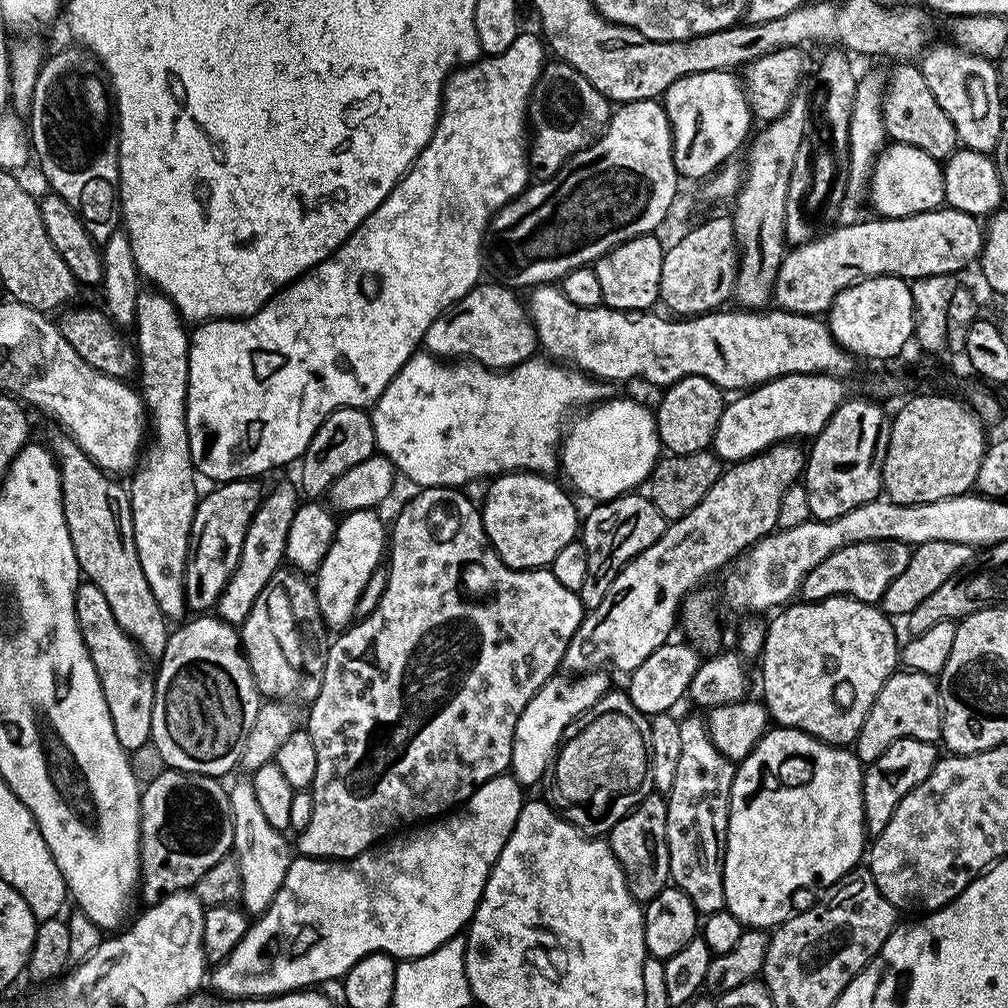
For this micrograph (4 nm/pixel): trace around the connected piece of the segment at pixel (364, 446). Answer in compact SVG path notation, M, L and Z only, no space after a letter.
M342 407L336 412L330 413L320 423L320 429L314 434L310 446L304 451L299 461L300 484L298 488L305 497L320 498L328 491L350 466L358 466L358 462L366 462L376 452L376 439L374 438L374 426L372 417L365 409Z

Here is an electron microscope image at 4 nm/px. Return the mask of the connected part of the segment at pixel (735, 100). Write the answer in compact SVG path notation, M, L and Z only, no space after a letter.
M731 71L723 72L699 72L678 78L668 89L664 91L662 103L668 121L672 127L672 157L677 173L688 180L700 180L711 177L721 166L727 165L728 160L740 147L745 147L750 133L753 131L754 117L748 108L748 96L744 92L744 85L736 80Z

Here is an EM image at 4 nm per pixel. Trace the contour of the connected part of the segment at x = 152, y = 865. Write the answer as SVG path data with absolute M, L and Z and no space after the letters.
M165 767L164 771L158 774L158 778L147 781L143 785L140 794L140 883L138 885L138 896L139 899L145 900L143 902L145 905L156 904L162 897L169 896L175 892L195 889L198 878L202 878L202 874L206 874L206 870L210 870L210 866L214 866L214 862L218 862L223 856L229 855L233 851L234 822L231 820L231 798L229 789L225 785L222 786L220 784L223 783L214 776L180 772L177 768Z

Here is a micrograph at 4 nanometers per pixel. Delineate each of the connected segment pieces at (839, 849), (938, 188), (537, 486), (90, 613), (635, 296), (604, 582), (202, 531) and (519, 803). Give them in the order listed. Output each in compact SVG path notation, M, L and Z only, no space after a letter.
M769 727L754 750L745 760L739 761L736 777L732 783L730 794L730 810L728 811L728 844L724 848L724 889L726 890L725 909L738 918L745 928L775 929L793 915L792 895L808 888L811 884L828 884L835 886L841 878L861 863L866 852L866 829L864 827L864 807L862 806L862 782L864 768L851 747L839 744L823 744L818 738L806 734L797 728Z
M889 143L884 151L876 158L872 167L872 178L866 189L867 195L872 196L872 208L877 217L893 220L903 216L913 216L929 212L944 204L944 170L941 161L935 160L926 150L912 145Z
M505 472L491 481L488 493L484 496L484 504L480 508L480 517L492 543L492 549L502 558L502 562L511 568L531 570L547 569L554 558L571 540L578 536L578 516L576 520L576 504L552 481L553 477L539 472Z
M81 583L76 592L75 610L84 645L94 662L94 670L106 698L106 706L110 706L110 722L114 722L114 734L118 734L118 742L122 742L125 752L137 752L152 738L152 715L156 697L153 669L148 669L149 661L136 641L125 634L122 626L118 626L110 611L110 602L106 602L98 586Z
M649 234L636 236L633 240L614 246L604 256L599 256L594 265L598 274L598 283L602 286L602 301L607 307L616 308L619 312L639 314L651 309L660 299L660 279L662 278L662 262L664 261L665 245L660 245L659 235Z
M644 494L619 496L613 500L597 503L593 508L596 509L585 520L584 517L582 520L582 539L586 546L586 578L582 582L582 590L578 593L580 601L584 604L585 609L588 610L598 606L598 602L602 602L602 598L606 598L606 590L610 590L610 582L614 582L616 575L633 558L638 554L642 554L642 550L654 546L654 542L658 542L658 538L662 538L666 527L664 516L658 514L657 508L654 507L654 502L650 502L647 495Z
M256 478L229 480L199 497L192 527L192 550L184 575L184 603L191 611L193 608L193 613L204 614L215 609L222 590L230 582L246 542L246 530L250 530L250 522L266 495L260 483Z
M511 774L490 778L476 791L469 800L465 800L459 808L431 821L421 823L411 830L401 831L393 835L387 842L381 842L368 849L360 856L353 856L351 860L334 860L331 858L317 858L315 856L297 855L286 870L285 880L281 889L274 895L274 900L266 911L249 923L246 934L238 946L230 952L221 964L215 965L210 972L210 984L217 988L215 991L224 998L247 998L249 996L277 996L283 992L299 992L301 988L324 986L327 980L339 981L366 954L387 952L393 958L415 958L425 956L438 946L442 946L452 936L459 936L472 922L472 915L476 913L478 902L484 893L488 876L492 873L494 862L502 850L502 846L510 838L514 826L518 822L518 814L526 803L525 789Z

